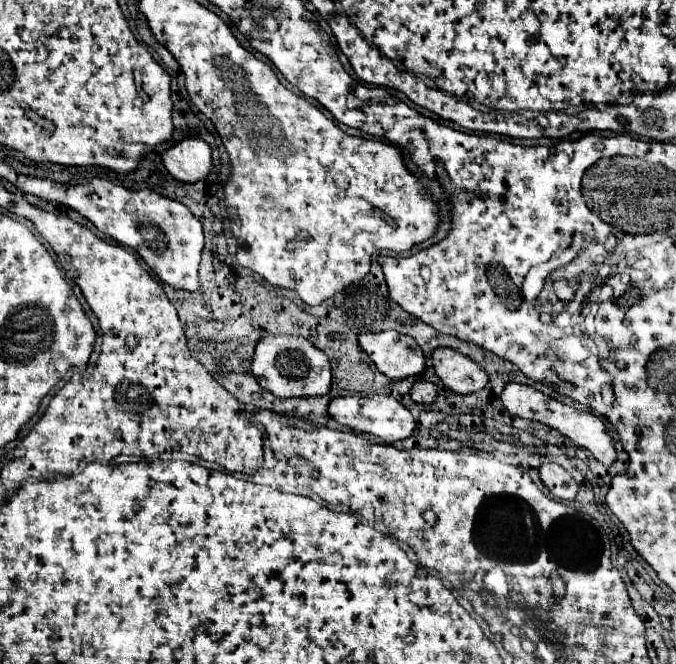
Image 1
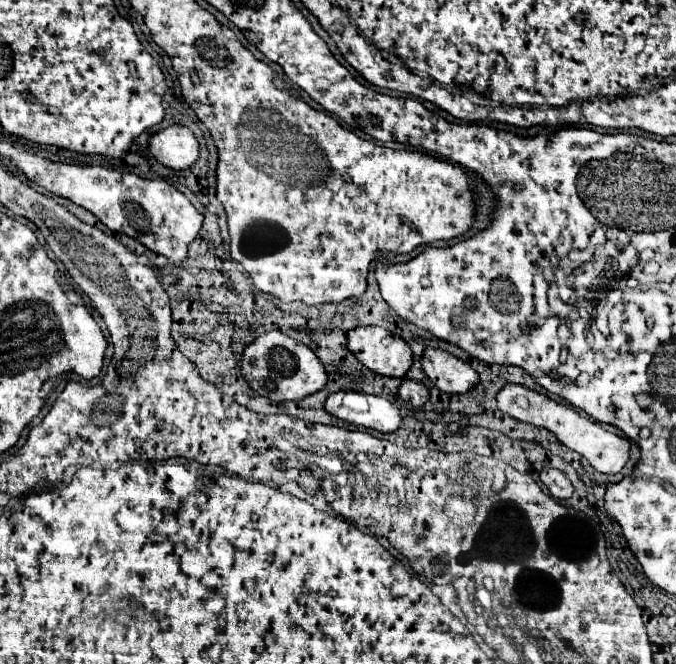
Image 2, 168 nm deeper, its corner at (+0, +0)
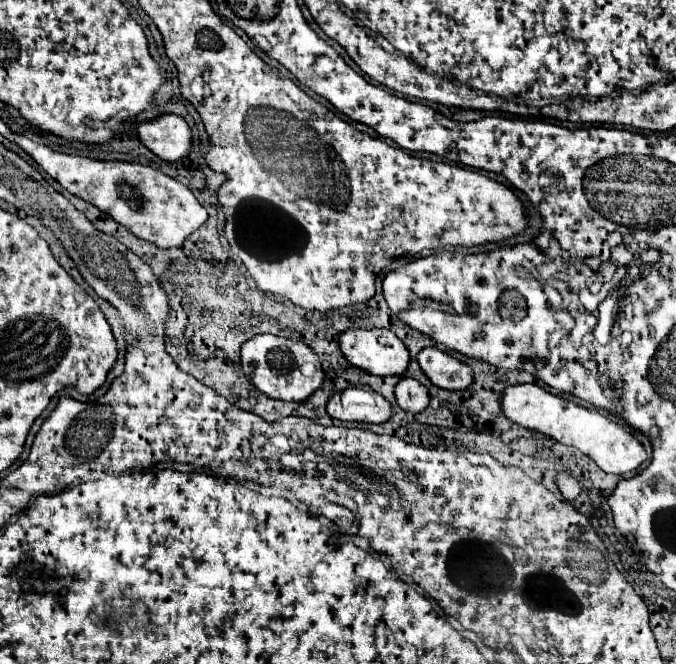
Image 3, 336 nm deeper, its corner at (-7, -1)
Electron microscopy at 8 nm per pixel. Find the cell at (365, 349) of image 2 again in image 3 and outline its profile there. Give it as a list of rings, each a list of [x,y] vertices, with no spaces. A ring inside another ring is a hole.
[[[386,328],[346,330],[340,334],[340,348],[350,364],[376,376],[402,376],[410,362],[406,346]]]

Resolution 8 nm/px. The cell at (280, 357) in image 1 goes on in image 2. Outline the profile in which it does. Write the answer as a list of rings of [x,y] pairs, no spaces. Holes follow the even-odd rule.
[[[269,331],[245,347],[241,357],[241,373],[251,389],[271,401],[299,401],[315,391],[321,391],[327,383],[325,369],[317,355],[281,331]]]

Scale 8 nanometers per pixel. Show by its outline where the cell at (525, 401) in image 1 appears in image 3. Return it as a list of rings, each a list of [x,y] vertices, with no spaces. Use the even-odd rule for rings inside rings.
[[[538,384],[508,386],[502,394],[502,410],[504,410],[506,418],[520,424],[522,428],[542,432],[542,434],[558,440],[560,444],[578,448],[582,454],[590,456],[604,472],[610,472],[610,474],[632,472],[646,460],[646,452],[644,452],[642,444],[636,440],[632,430],[628,430],[626,426],[614,422],[612,418],[608,418],[596,410],[588,410],[574,402],[562,400],[562,398],[546,392]]]

